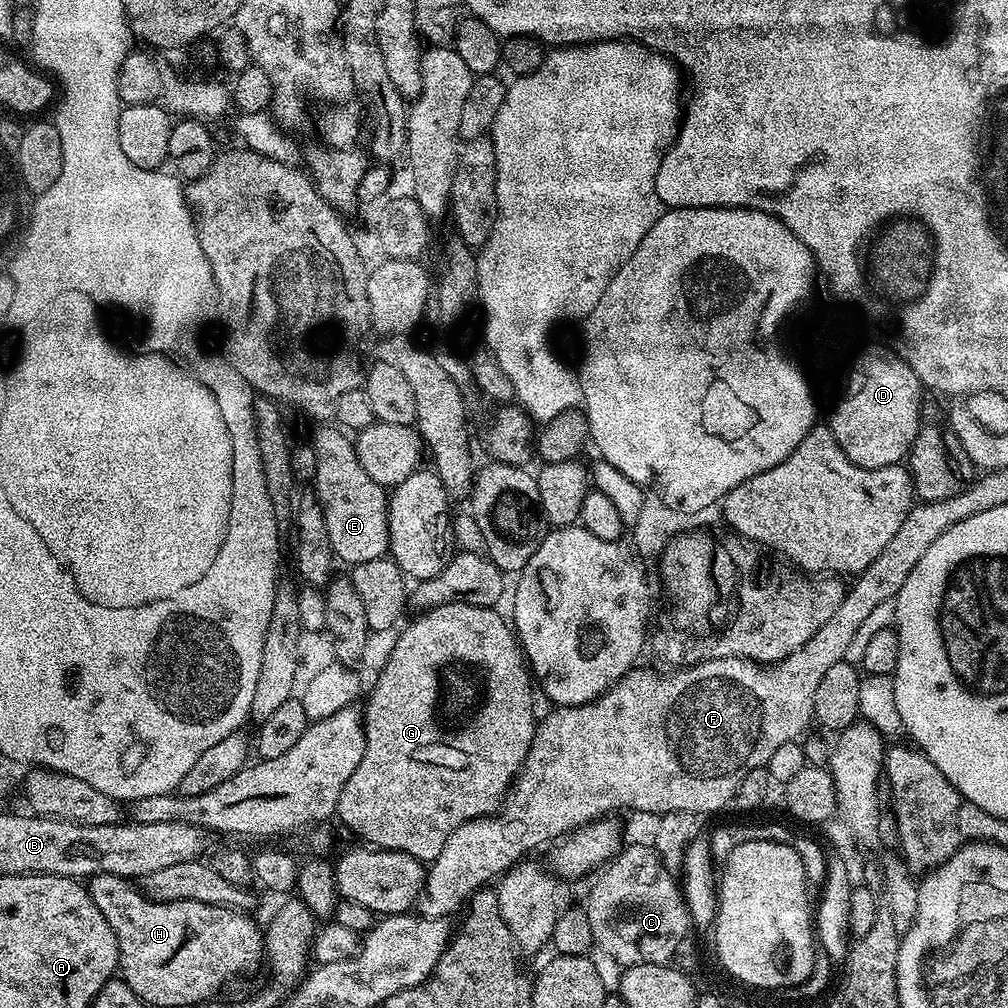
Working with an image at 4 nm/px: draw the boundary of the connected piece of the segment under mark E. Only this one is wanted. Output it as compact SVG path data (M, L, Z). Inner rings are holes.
M320 426L316 437L310 445L317 456L317 474L314 481L316 497L320 499L322 514L326 518L326 534L330 534L332 555L347 566L355 566L362 562L374 562L374 558L385 558L388 550L388 497L389 493L366 470L362 470L362 462L358 462L356 445L347 431L336 426Z

